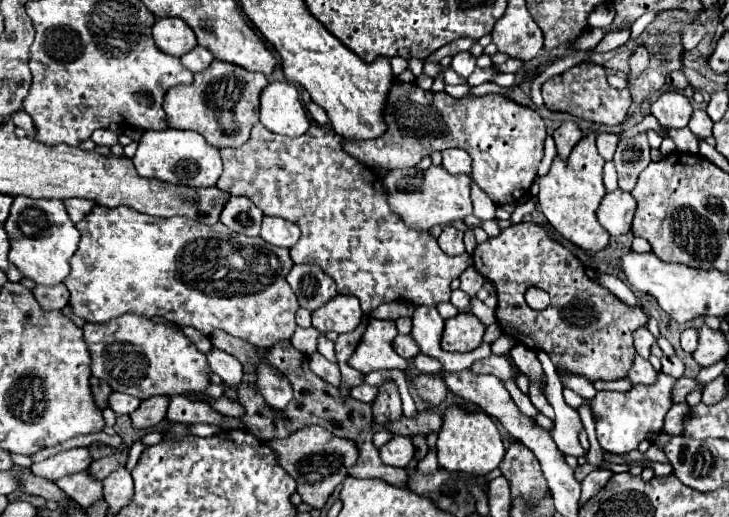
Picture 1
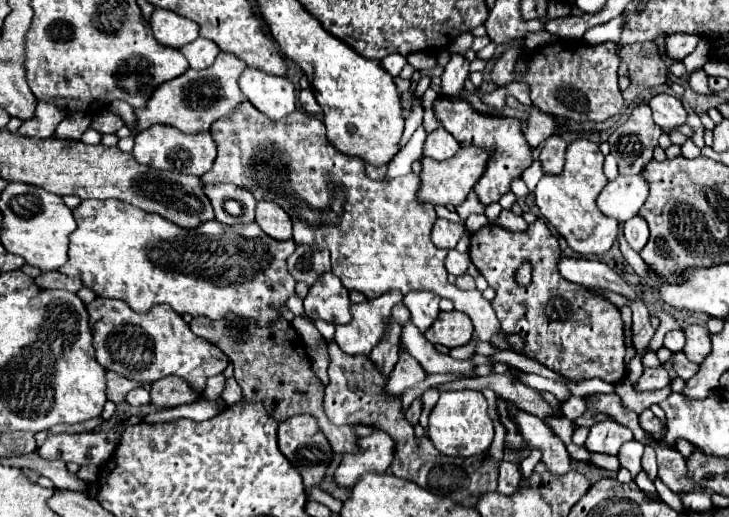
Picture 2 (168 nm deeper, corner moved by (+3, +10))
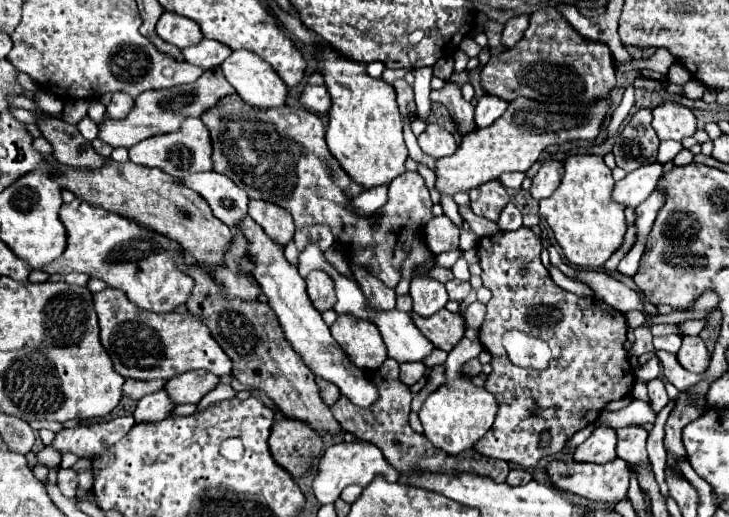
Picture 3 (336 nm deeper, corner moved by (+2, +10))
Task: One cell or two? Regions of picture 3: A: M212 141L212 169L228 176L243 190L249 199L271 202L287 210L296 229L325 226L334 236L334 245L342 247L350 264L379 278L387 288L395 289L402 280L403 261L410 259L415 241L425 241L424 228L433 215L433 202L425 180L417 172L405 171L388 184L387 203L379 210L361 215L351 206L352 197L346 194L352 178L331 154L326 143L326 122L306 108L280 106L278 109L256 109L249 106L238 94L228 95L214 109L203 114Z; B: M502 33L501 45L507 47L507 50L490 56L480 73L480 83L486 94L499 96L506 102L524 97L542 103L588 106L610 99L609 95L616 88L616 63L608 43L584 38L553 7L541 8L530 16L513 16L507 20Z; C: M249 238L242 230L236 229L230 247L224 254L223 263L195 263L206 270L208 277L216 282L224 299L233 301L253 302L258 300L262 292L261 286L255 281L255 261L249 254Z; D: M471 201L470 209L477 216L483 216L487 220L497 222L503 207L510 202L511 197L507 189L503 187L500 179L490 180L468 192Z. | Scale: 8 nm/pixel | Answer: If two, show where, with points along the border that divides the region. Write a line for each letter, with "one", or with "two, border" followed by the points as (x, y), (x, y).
A: one
B: two, border (530, 16), (523, 34), (512, 47), (507, 49)
C: one
D: one

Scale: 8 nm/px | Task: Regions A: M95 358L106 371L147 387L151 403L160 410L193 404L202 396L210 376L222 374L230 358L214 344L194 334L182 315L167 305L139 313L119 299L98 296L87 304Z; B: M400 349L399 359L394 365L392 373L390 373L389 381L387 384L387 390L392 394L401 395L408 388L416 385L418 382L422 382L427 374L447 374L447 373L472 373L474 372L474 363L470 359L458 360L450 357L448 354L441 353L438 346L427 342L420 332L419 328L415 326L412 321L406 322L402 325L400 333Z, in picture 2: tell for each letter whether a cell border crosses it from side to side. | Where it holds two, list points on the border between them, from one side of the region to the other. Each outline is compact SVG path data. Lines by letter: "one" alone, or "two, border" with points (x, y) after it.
A: two, border (147, 387), (160, 377), (172, 375), (181, 377), (192, 388), (200, 392)
B: two, border (400, 349), (409, 353), (427, 373)

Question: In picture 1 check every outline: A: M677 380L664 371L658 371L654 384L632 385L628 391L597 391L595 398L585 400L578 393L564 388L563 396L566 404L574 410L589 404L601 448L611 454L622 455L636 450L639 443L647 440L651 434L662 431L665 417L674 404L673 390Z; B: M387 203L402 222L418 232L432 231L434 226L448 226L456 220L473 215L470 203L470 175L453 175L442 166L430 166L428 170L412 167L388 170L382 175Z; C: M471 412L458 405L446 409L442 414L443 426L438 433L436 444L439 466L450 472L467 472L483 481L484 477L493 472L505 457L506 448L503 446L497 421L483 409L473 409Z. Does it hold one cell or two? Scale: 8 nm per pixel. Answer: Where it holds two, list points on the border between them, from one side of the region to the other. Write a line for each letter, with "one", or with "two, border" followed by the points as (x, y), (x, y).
A: one
B: one
C: one

